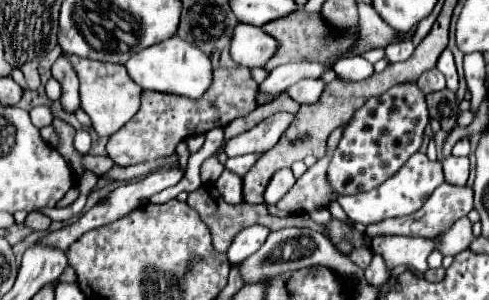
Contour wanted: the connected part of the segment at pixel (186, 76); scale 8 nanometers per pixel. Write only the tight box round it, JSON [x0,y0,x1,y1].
[126,35,212,99]

